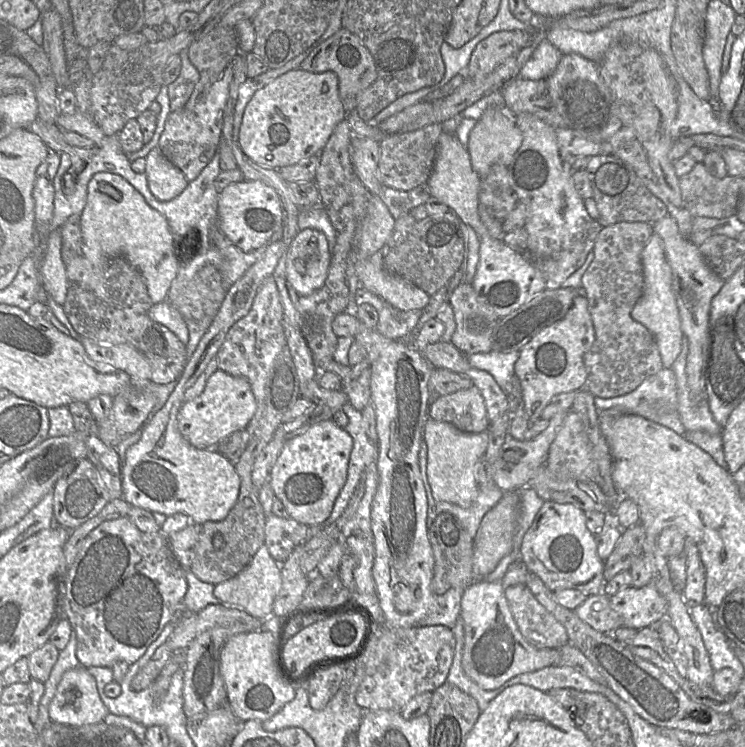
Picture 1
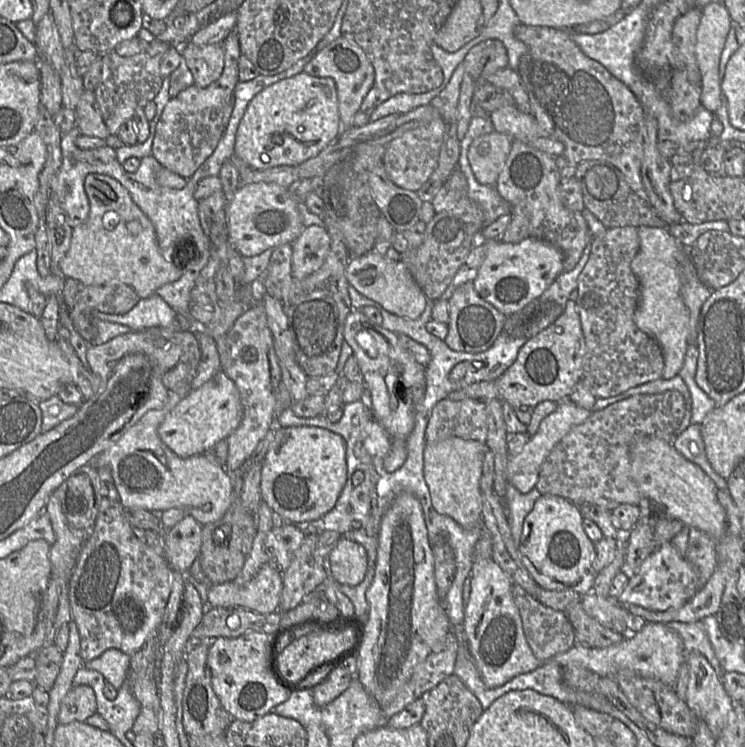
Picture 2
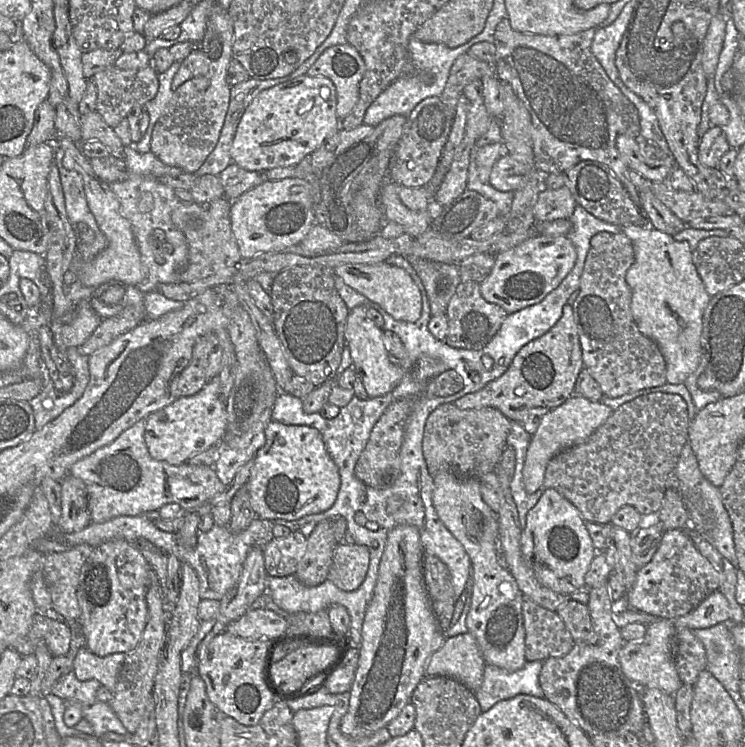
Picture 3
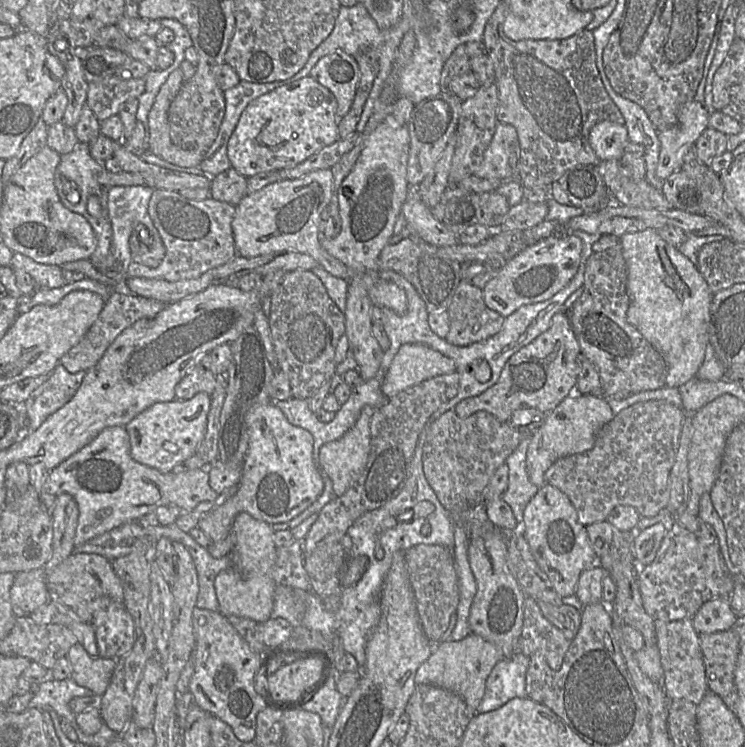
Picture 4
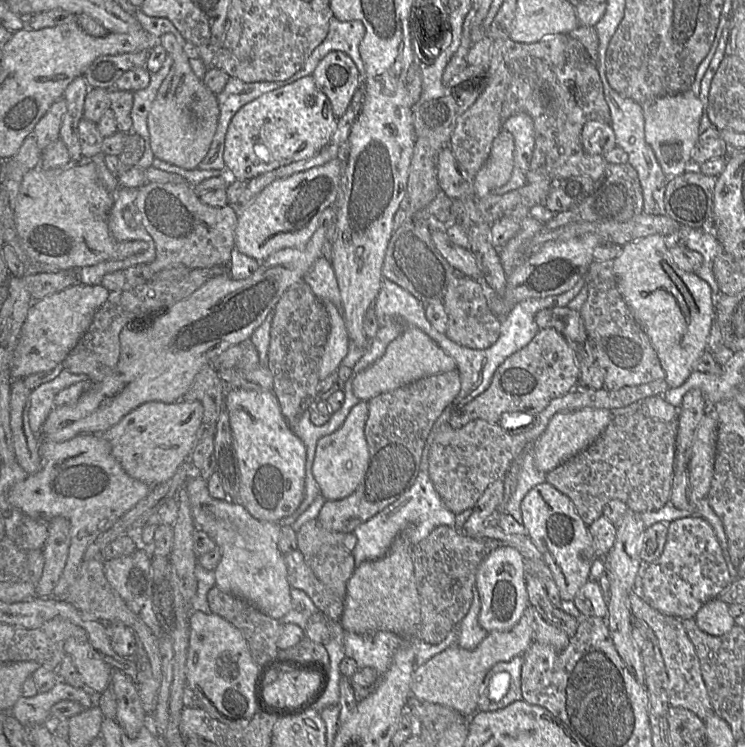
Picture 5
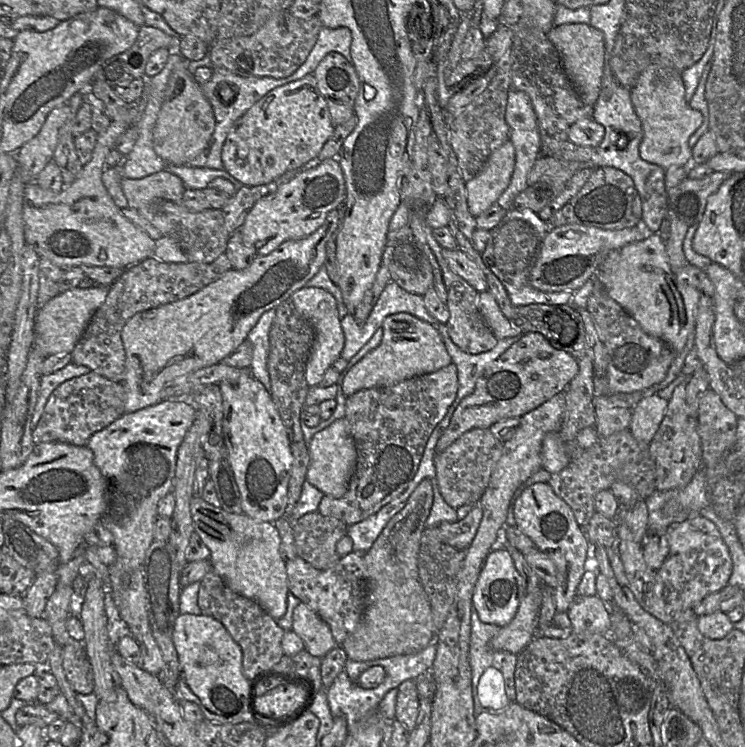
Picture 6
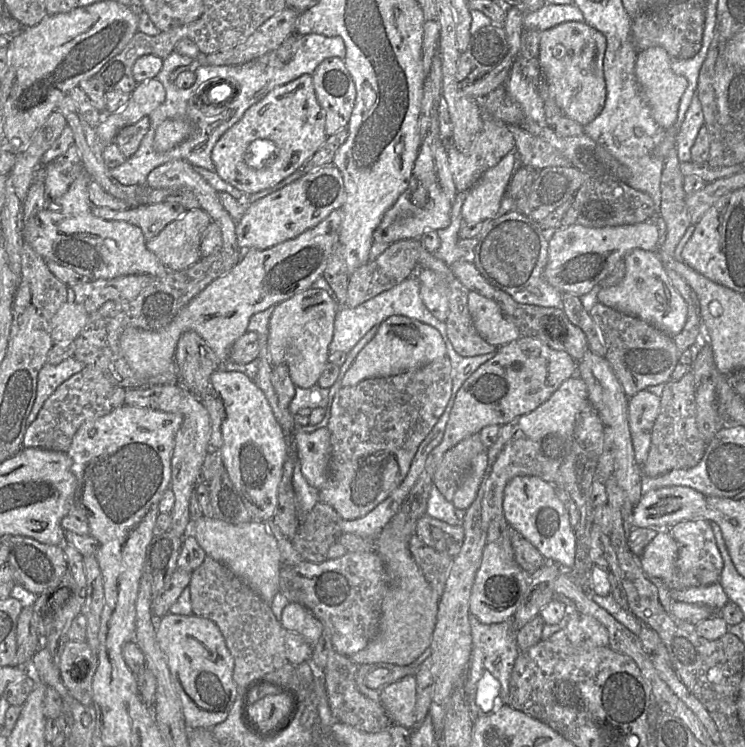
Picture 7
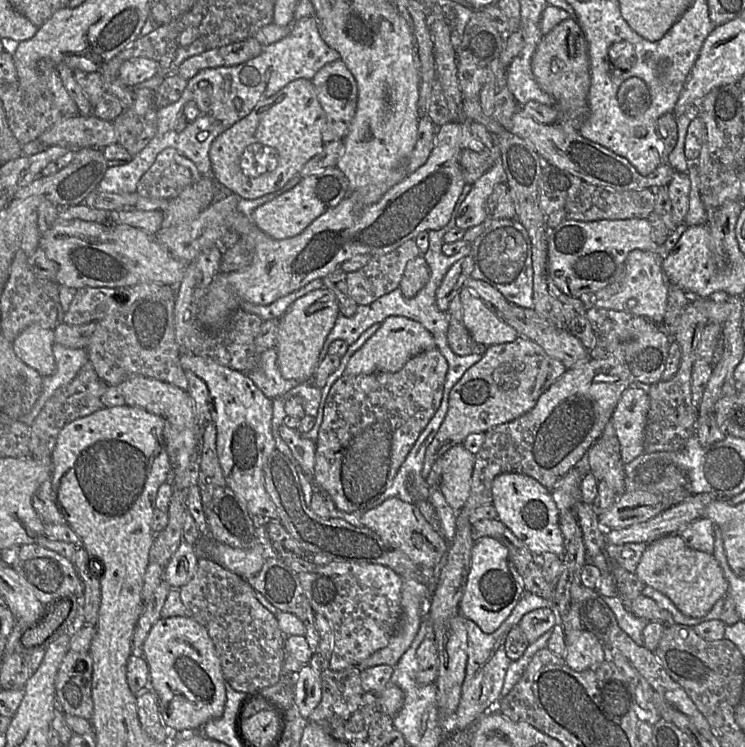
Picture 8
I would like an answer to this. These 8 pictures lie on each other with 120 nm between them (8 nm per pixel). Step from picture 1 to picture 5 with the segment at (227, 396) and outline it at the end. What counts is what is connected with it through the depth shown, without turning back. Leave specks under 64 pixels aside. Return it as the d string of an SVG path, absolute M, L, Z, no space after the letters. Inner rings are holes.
M178 400L174 403L150 401L141 404L126 414L117 424L103 433L111 445L111 452L124 471L150 488L170 479L178 467L185 461L190 461L190 455L199 439L203 418L203 406L199 401Z

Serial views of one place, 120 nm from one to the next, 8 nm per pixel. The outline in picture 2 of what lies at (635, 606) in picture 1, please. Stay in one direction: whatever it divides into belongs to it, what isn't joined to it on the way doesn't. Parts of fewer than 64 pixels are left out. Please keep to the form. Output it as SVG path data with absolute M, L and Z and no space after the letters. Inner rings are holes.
M669 541L659 545L637 572L630 573L629 581L617 602L620 605L634 605L650 611L664 612L679 609L692 599L700 588L696 572Z

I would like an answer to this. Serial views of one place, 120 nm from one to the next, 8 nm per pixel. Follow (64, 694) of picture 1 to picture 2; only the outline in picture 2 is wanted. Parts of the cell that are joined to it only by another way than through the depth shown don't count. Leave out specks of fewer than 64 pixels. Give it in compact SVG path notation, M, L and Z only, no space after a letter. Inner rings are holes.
M88 685L72 686L60 704L57 716L59 724L85 721L97 711L94 690Z

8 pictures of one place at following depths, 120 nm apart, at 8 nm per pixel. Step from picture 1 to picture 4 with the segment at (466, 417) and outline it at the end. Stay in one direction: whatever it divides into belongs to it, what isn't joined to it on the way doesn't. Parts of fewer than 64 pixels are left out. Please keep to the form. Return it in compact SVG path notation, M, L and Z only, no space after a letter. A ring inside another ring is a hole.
M454 409L449 410L429 428L422 454L424 475L446 510L452 515L466 514L483 502L484 489L496 469L506 462L523 438L530 436L483 410L467 418L459 417Z

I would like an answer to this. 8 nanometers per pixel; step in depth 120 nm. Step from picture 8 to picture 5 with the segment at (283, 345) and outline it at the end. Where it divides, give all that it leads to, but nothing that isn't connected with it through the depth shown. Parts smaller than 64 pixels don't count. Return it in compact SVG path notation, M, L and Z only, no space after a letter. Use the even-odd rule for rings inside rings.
M330 301L321 302L328 313L330 323L328 340L318 369L318 377L323 380L332 372L338 370L348 353L349 337L344 319L338 313L335 305Z

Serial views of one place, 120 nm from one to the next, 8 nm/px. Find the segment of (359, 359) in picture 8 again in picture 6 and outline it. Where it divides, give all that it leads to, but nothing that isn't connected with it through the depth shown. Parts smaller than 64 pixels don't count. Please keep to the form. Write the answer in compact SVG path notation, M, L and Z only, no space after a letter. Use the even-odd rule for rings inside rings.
M399 312L384 318L380 344L363 356L343 376L340 389L350 396L362 389L386 387L401 381L436 372L452 363L439 332L411 314Z

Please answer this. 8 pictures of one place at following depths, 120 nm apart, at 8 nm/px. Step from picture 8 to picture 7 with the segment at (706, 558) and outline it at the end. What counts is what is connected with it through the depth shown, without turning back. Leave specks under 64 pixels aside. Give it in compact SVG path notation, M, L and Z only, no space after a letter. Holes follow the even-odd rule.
M658 530L640 555L640 563L646 574L661 579L669 589L708 586L719 581L720 575L705 570L680 572L677 558L678 545L669 530Z

